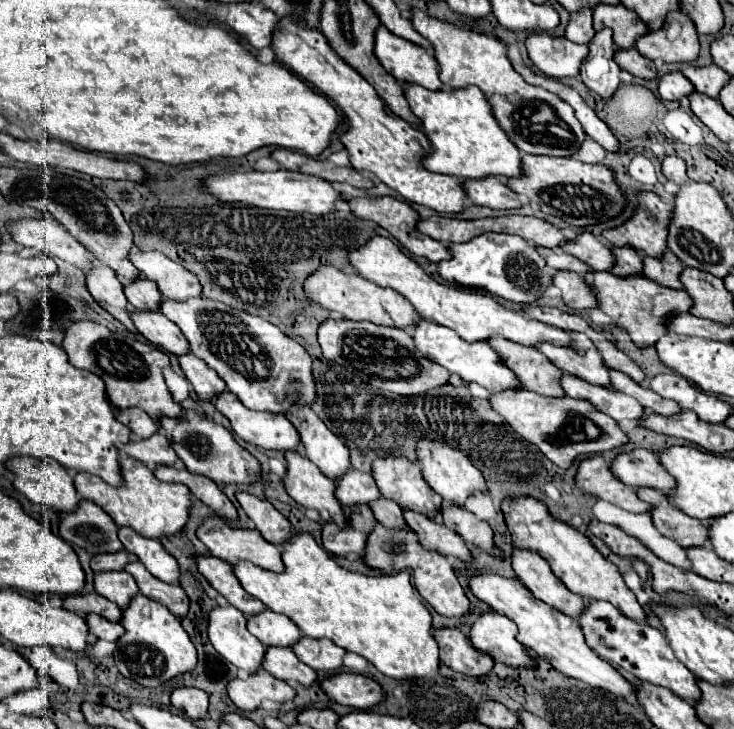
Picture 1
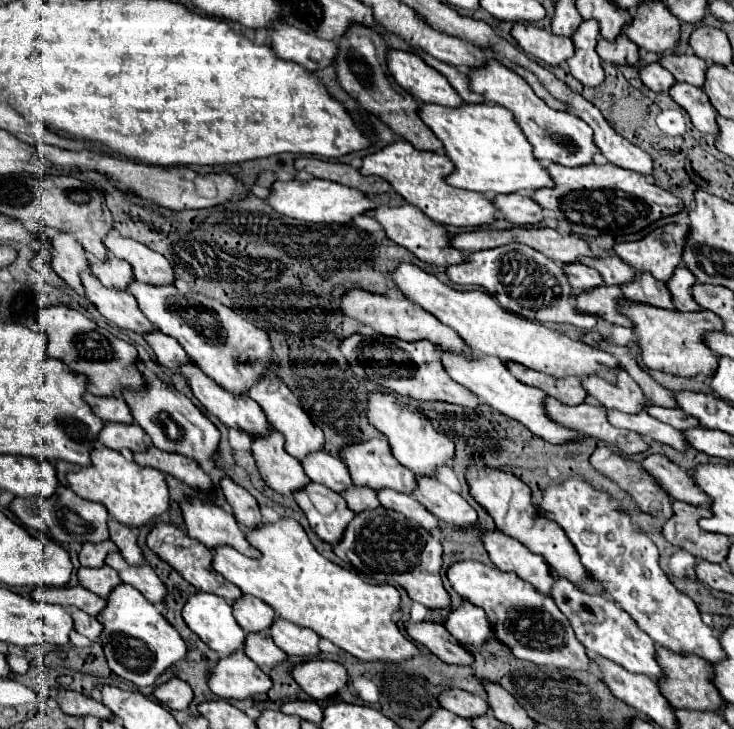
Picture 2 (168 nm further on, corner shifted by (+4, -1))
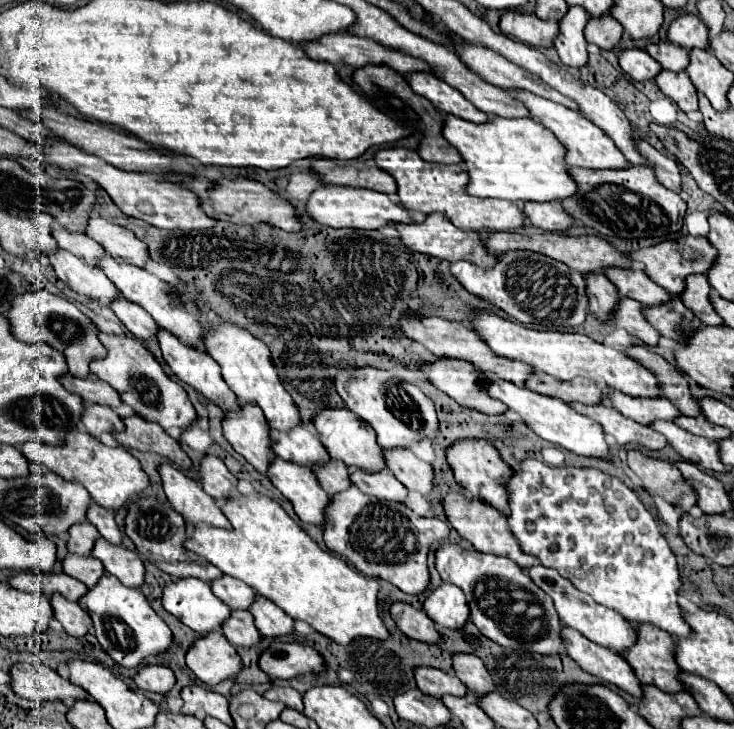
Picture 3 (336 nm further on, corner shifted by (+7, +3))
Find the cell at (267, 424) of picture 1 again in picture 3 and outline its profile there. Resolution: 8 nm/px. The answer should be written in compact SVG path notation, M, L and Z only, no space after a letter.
M159 328L157 340L159 340L159 348L163 352L163 360L167 362L167 366L173 370L173 374L181 382L193 386L199 394L203 394L207 400L211 400L213 404L217 404L221 410L237 410L239 408L237 396L227 388L227 384L221 378L221 370L219 370L217 362L213 362L211 356L205 350L195 348L195 346L189 346L189 344L183 344L175 334L171 334L165 328Z

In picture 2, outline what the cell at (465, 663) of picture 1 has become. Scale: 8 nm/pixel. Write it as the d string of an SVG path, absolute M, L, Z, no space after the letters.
M406 622L406 630L412 640L424 644L446 664L470 666L474 662L474 656L438 622Z

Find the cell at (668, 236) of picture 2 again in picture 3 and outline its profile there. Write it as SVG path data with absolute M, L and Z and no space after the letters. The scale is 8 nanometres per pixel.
M681 236L673 242L661 242L651 248L641 248L631 254L631 260L645 264L645 274L665 290L671 290L673 294L683 294L685 290L685 278L689 274L707 274L717 258L717 250L711 246L707 238L693 238L693 236Z

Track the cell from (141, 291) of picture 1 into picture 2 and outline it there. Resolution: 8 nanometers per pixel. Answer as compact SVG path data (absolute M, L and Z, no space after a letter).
M110 256L106 262L92 260L92 274L112 290L128 290L130 282L134 282L134 270L114 256Z

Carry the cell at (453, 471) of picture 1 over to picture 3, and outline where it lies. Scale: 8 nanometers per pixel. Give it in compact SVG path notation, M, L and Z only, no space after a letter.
M363 366L353 372L339 372L335 376L335 390L343 398L345 406L367 422L377 432L377 444L387 446L409 446L413 440L437 434L437 414L433 402L411 382L399 380L385 370Z

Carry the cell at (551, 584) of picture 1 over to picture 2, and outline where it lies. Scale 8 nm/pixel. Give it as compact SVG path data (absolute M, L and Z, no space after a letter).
M500 530L486 532L482 540L496 568L518 574L522 580L530 582L540 594L550 596L554 586L554 576L550 572L550 566L540 554L530 552L522 542L502 534Z

